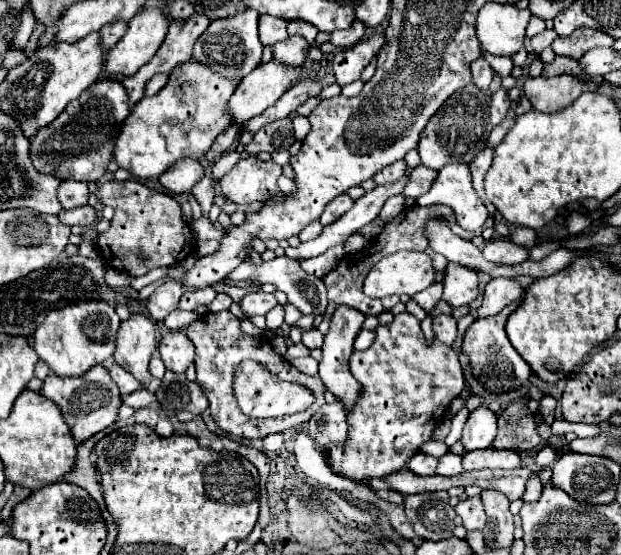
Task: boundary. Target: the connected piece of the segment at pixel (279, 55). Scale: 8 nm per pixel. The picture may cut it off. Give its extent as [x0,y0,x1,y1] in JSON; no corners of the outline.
[272,36,310,66]

